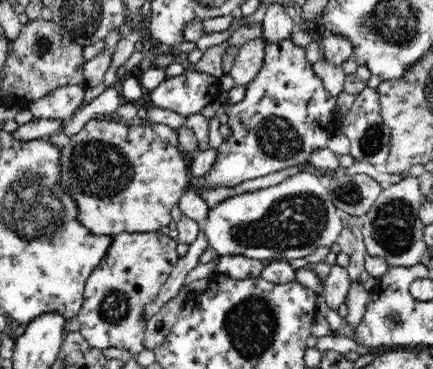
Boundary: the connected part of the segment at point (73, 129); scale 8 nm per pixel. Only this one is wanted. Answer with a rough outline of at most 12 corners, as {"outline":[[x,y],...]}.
{"outline":[[107,87],[78,109],[62,132],[75,135],[90,120],[115,114],[122,96]]}

